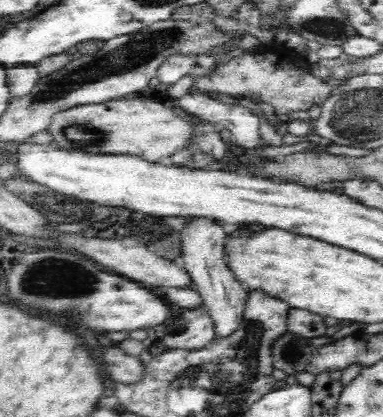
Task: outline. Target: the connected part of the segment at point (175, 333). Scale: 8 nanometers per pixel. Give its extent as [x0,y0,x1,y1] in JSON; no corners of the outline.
[163,299,214,350]

